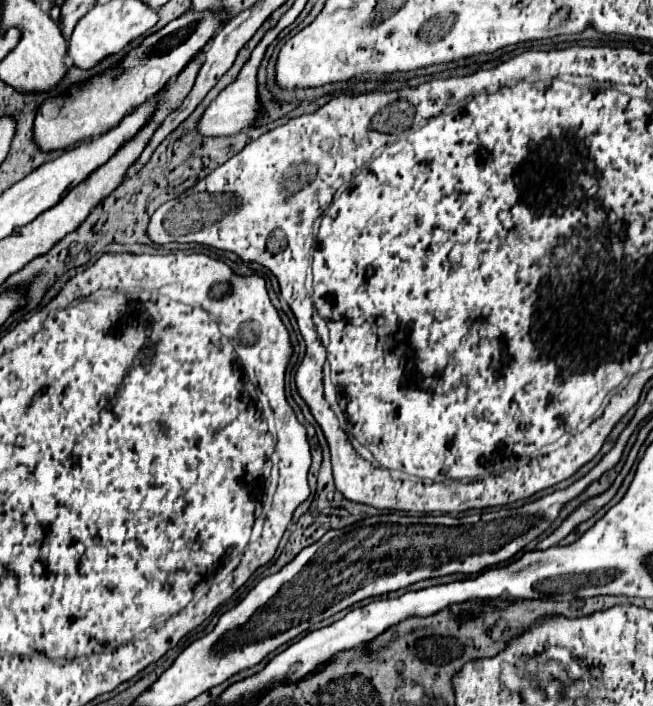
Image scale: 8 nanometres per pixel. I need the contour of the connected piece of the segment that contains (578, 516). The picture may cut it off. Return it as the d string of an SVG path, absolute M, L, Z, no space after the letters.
M610 487L606 493L602 493L602 495L598 495L598 497L594 497L594 499L590 499L590 501L586 501L584 505L580 505L550 537L546 537L544 541L540 541L538 543L538 549L548 549L548 547L554 547L554 545L558 545L564 537L568 537L580 523L584 523L584 521L588 521L594 513L598 513L614 495L616 495L616 487Z

